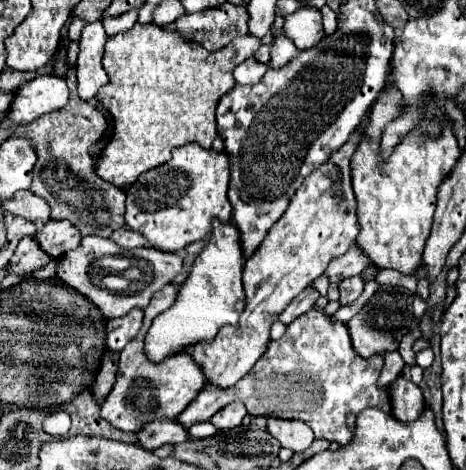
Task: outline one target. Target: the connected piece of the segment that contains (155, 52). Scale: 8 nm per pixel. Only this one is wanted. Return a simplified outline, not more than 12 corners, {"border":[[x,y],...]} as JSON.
{"border":[[136,22],[106,42],[96,174],[126,188],[218,136],[260,38],[216,52]]}

